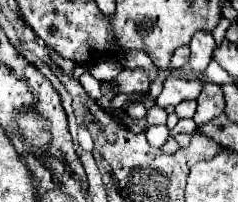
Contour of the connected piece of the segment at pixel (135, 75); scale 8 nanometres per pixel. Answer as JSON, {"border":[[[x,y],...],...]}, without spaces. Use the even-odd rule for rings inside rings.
{"border":[[[123,68],[123,72],[113,80],[113,86],[117,88],[119,94],[145,94],[149,90],[149,80],[141,70],[131,70],[131,68]]]}

